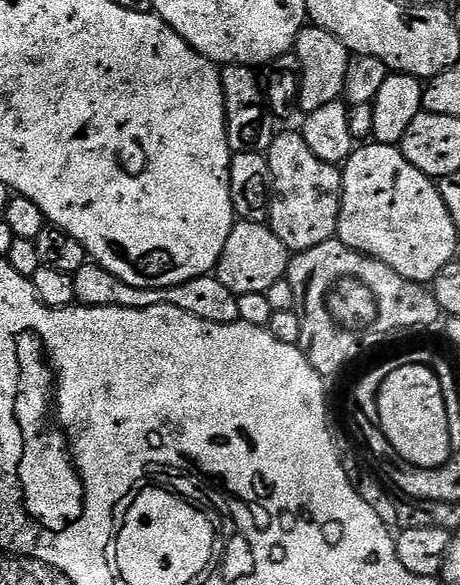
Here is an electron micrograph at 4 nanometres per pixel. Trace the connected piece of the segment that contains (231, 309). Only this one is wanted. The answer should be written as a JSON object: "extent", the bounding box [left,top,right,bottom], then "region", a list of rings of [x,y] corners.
{"extent":[72,260,241,324],"region":[[[87,260],[79,272],[72,274],[75,284],[77,302],[83,306],[95,308],[151,308],[155,304],[171,304],[171,308],[183,308],[183,312],[191,312],[191,316],[199,316],[199,320],[207,320],[211,324],[235,324],[241,321],[239,316],[239,300],[231,288],[219,284],[213,274],[204,274],[195,280],[187,280],[183,284],[168,286],[162,290],[151,288],[135,288],[131,284],[123,284],[119,276],[111,276],[107,268],[98,262]]]}

